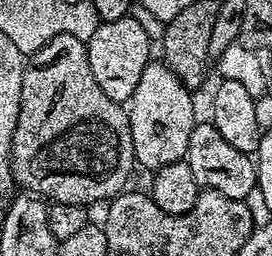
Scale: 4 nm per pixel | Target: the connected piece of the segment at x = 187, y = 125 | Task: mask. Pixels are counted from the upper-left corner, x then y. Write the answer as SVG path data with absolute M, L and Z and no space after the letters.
M153 60L147 68L143 68L143 76L139 76L139 84L135 84L135 92L129 97L127 113L131 140L133 141L133 157L138 167L146 166L149 172L163 168L172 162L180 162L187 152L187 140L194 128L193 98L190 87L181 83L179 76L165 65L164 61Z

